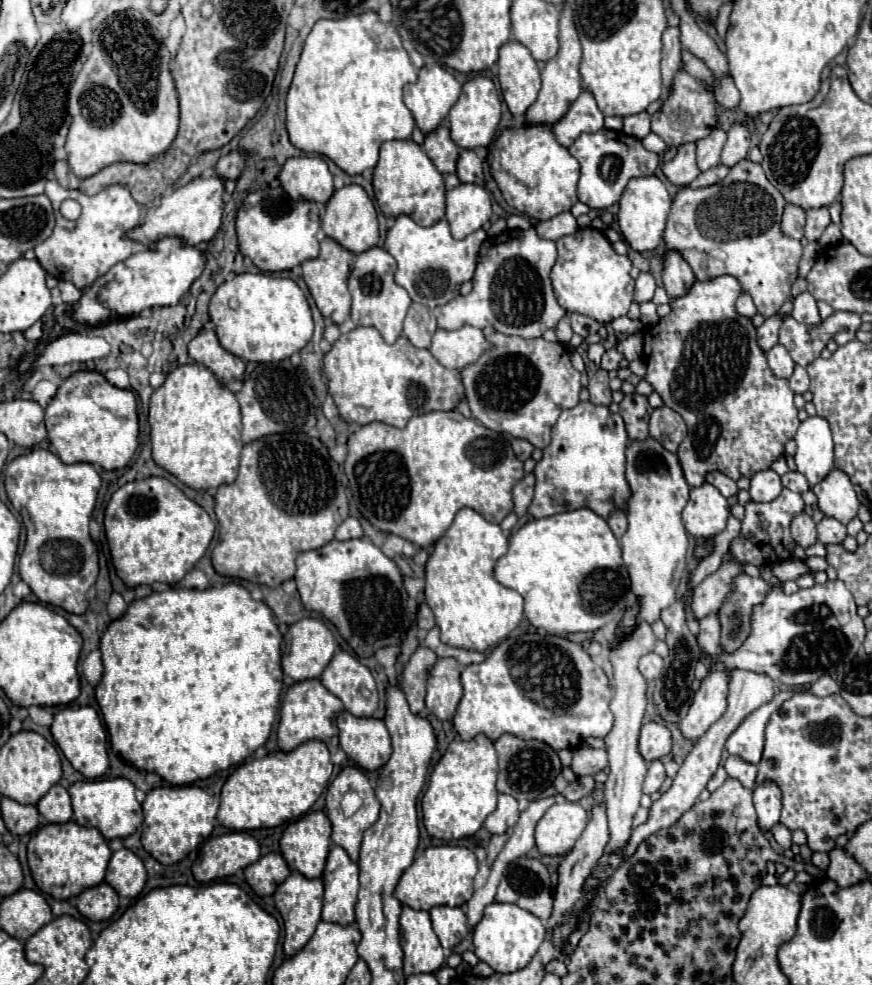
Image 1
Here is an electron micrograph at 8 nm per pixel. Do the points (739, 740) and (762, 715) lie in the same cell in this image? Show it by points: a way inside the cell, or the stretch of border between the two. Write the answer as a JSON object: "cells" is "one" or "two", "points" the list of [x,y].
{"cells":"one","points":[[749,728]]}

